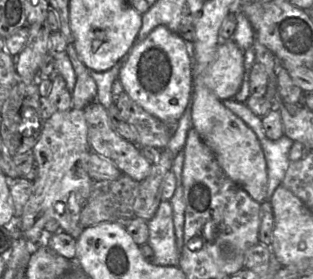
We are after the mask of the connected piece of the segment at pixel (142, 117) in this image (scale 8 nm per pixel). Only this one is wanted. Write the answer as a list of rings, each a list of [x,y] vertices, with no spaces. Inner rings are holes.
[[[125,91],[116,98],[115,103],[123,118],[137,130],[139,147],[167,148],[176,131],[176,124],[167,125],[151,115]]]

